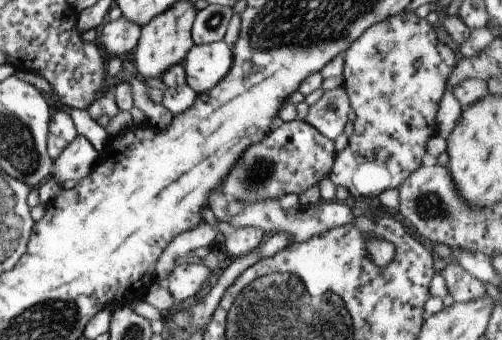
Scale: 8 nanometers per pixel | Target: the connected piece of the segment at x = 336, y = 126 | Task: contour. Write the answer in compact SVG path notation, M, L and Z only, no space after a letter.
M339 86L324 92L321 98L309 107L309 114L304 121L334 141L343 133L351 107L347 91L343 86Z

